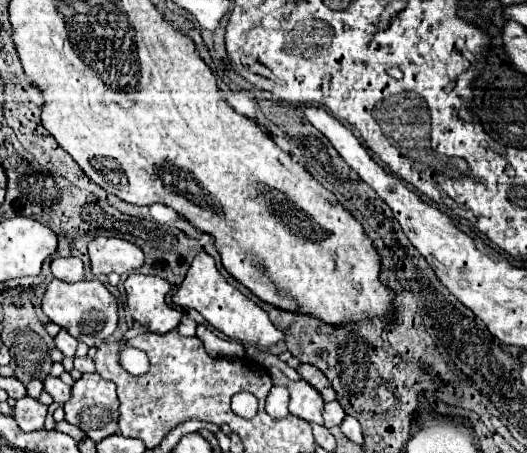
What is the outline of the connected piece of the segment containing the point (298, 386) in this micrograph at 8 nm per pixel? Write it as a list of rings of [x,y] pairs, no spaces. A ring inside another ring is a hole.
[[[268,368],[270,378],[278,386],[290,388],[290,414],[306,420],[306,422],[316,422],[322,424],[322,396],[318,396],[316,388],[310,388],[306,380],[290,380],[286,378],[278,368]]]

